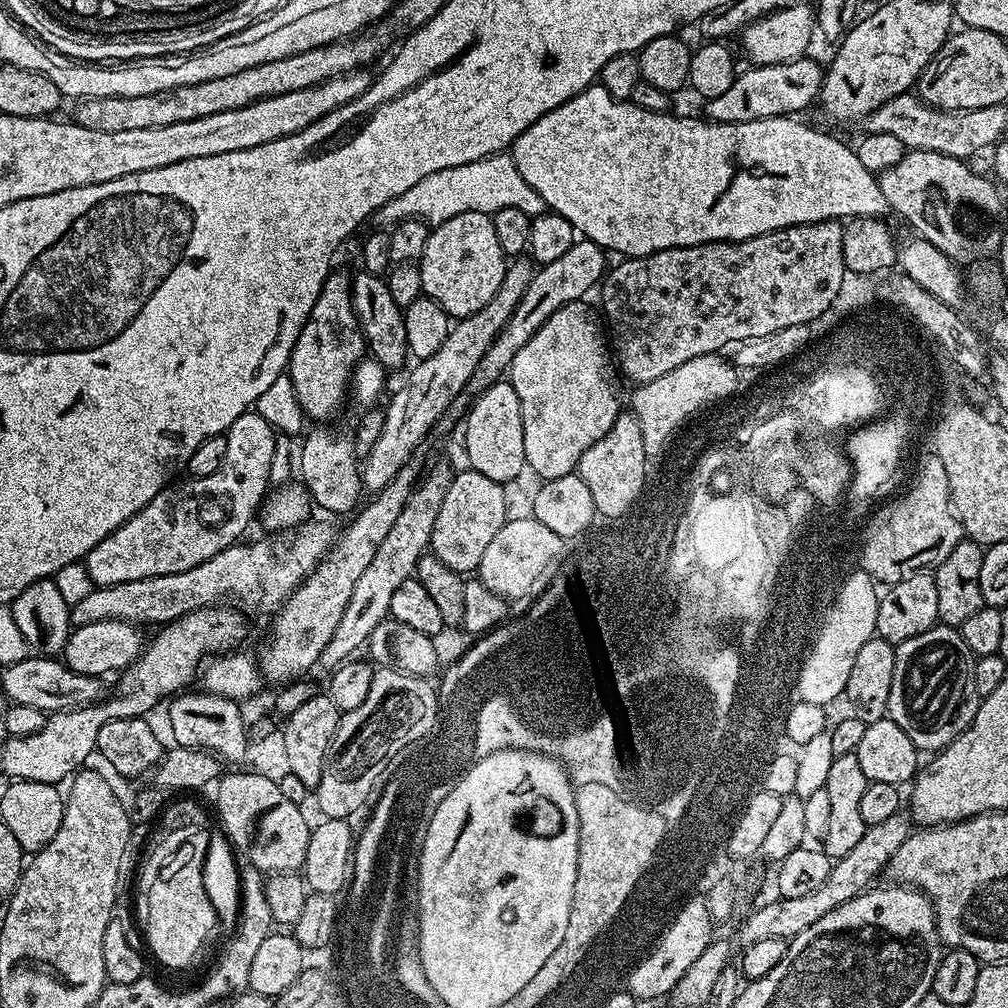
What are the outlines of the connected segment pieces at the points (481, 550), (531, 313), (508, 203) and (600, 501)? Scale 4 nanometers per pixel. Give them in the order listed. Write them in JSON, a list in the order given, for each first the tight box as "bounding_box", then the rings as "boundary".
[{"bounding_box":[431,470,509,574],"boundary":[[[471,470],[457,471],[446,490],[446,498],[442,498],[442,506],[438,510],[438,519],[434,522],[431,555],[437,556],[442,563],[450,566],[450,570],[461,574],[472,574],[479,569],[482,554],[486,554],[486,546],[502,530],[504,521],[509,519],[508,496],[505,485],[494,482],[494,478],[486,478],[486,474],[478,474]]]},{"bounding_box":[468,238,606,390],"boundary":[[[583,238],[577,239],[575,244],[562,254],[562,258],[557,258],[555,262],[539,265],[532,273],[532,281],[528,289],[522,294],[518,306],[510,314],[506,326],[494,338],[490,350],[482,354],[474,374],[470,378],[468,388],[474,390],[483,390],[501,379],[511,369],[512,360],[534,338],[534,334],[545,324],[551,316],[562,306],[573,302],[580,302],[585,299],[588,291],[595,289],[603,281],[606,275],[604,268],[605,249],[600,248],[592,240]]]},{"bounding_box":[378,154,546,226],"boundary":[[[497,154],[487,156],[478,162],[466,162],[462,166],[450,166],[450,170],[438,170],[434,174],[426,174],[422,182],[410,186],[403,194],[398,194],[378,213],[388,226],[394,226],[400,220],[422,220],[429,226],[435,226],[454,218],[458,214],[471,212],[494,213],[498,210],[522,210],[527,216],[541,216],[546,211],[542,194],[518,174],[511,155]]]},{"bounding_box":[578,411,650,515],"boundary":[[[621,411],[619,418],[610,426],[610,430],[586,454],[582,454],[578,465],[578,475],[586,486],[590,486],[590,494],[594,494],[594,506],[602,515],[626,515],[630,510],[628,503],[636,495],[646,481],[648,475],[645,465],[650,454],[642,442],[642,430],[631,411]]]}]

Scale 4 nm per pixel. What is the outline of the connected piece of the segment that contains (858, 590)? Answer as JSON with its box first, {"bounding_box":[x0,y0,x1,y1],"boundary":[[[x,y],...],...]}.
{"bounding_box":[802,573,880,707],"boundary":[[[865,573],[855,574],[844,581],[840,602],[830,612],[826,620],[826,628],[820,636],[820,642],[812,654],[810,664],[806,664],[804,678],[802,678],[802,692],[814,704],[827,707],[837,697],[843,695],[858,651],[875,637],[880,597],[879,591],[876,590],[878,588],[875,581]]]}

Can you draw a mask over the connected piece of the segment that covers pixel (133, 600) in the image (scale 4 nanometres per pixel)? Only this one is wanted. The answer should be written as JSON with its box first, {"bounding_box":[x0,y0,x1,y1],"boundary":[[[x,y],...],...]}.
{"bounding_box":[71,519,337,626],"boundary":[[[309,519],[294,530],[265,535],[265,540],[252,540],[249,544],[244,544],[245,542],[231,544],[226,550],[214,554],[214,558],[206,558],[206,562],[190,566],[190,570],[182,570],[178,574],[138,578],[134,582],[115,584],[113,588],[93,587],[86,598],[71,609],[72,623],[79,626],[103,620],[127,620],[140,626],[145,626],[144,624],[163,626],[199,608],[220,606],[225,602],[240,610],[257,608],[260,612],[268,612],[267,614],[275,613],[285,598],[315,570],[318,562],[336,543],[337,529],[334,530],[330,525],[316,519]]]}

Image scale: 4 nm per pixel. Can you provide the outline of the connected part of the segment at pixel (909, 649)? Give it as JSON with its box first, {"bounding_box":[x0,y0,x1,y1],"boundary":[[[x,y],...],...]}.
{"bounding_box":[887,626,982,754],"boundary":[[[933,626],[895,645],[895,649],[887,719],[902,726],[921,753],[935,754],[961,736],[980,709],[982,698],[974,690],[976,660],[966,642],[962,642],[959,631],[947,626]]]}

